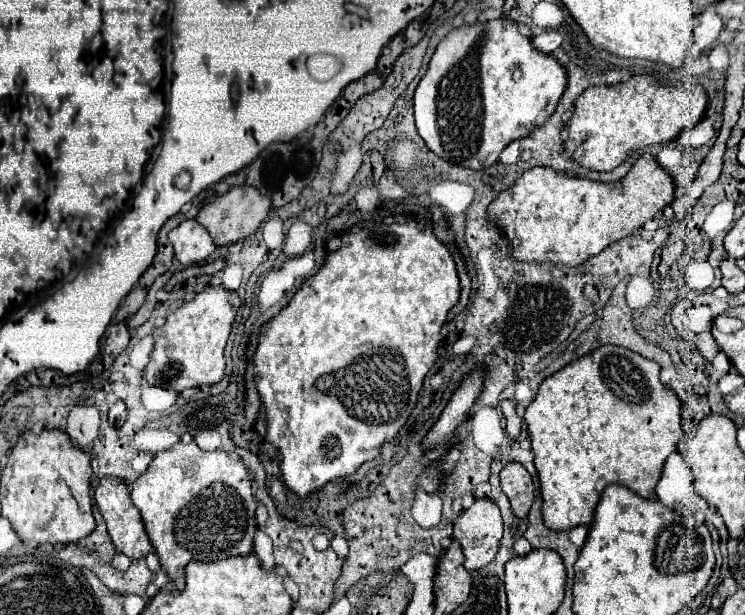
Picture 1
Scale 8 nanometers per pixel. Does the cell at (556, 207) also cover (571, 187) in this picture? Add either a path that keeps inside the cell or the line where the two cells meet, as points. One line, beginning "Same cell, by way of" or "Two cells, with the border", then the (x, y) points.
Same cell, by way of (559, 195)

